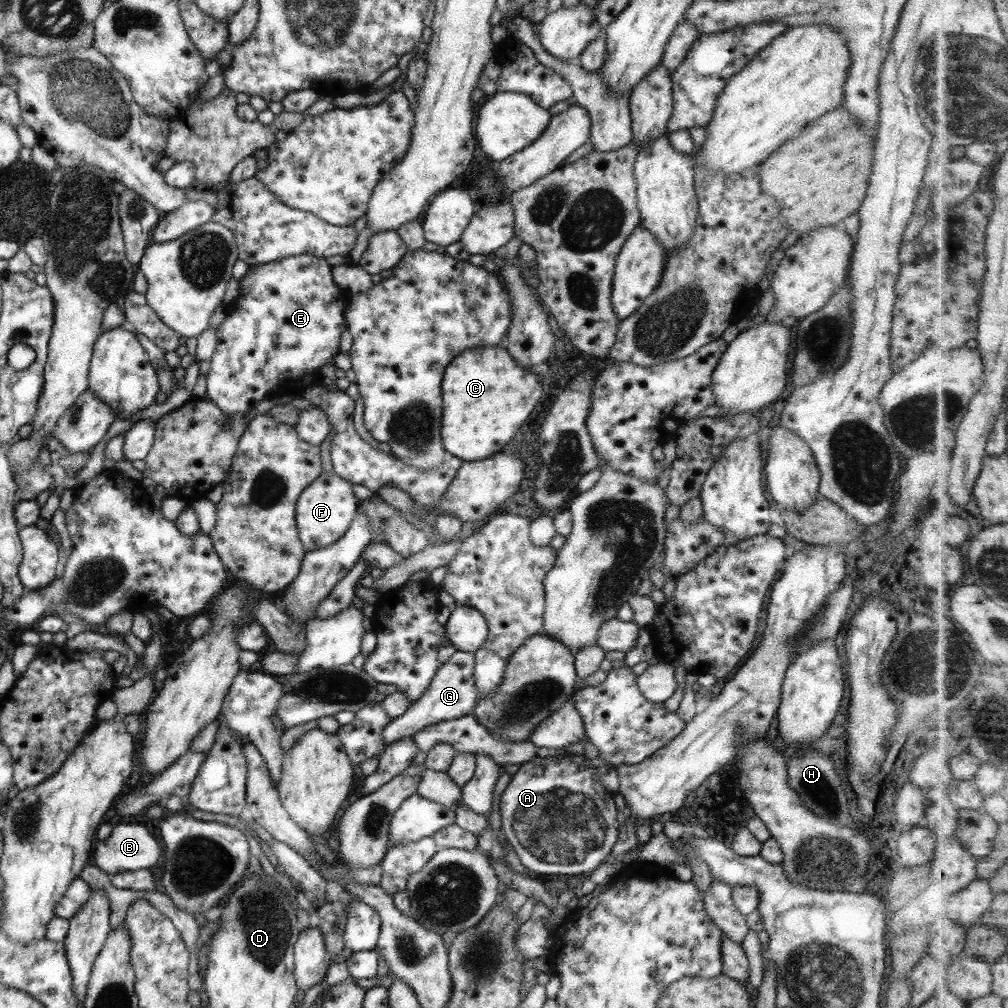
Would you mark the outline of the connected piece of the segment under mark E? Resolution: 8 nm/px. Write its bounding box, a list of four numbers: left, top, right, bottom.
[205,254,348,415]

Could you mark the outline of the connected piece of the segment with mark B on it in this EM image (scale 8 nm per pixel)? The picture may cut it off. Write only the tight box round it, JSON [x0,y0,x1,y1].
[93,823,162,876]

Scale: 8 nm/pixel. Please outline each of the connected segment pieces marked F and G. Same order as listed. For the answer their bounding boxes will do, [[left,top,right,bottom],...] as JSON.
[[294,472,358,551],[380,650,478,747]]

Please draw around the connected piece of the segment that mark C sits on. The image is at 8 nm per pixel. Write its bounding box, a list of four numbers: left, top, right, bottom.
[441,347,541,462]

